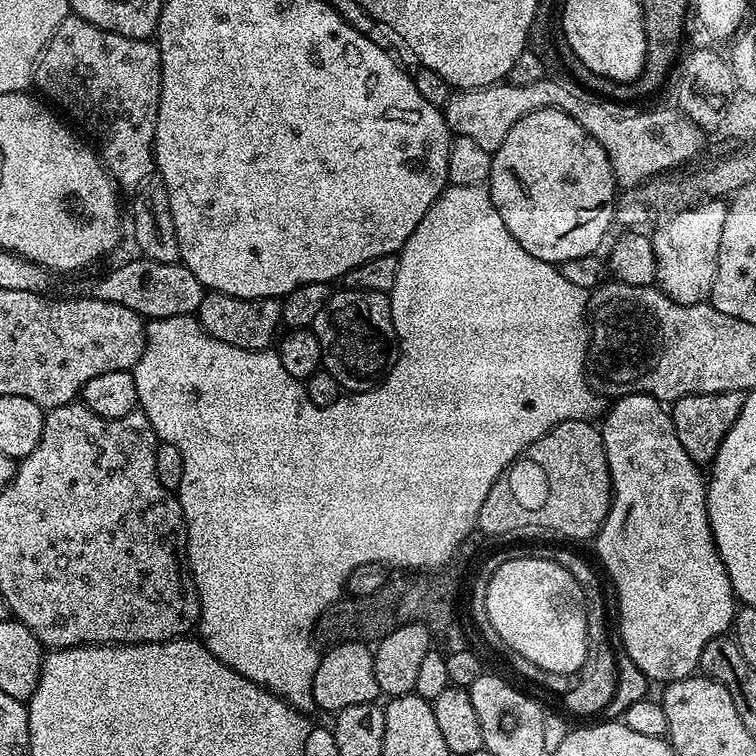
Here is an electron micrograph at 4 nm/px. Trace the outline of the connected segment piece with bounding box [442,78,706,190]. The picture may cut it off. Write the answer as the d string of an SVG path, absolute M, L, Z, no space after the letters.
M545 78L538 82L530 82L530 86L514 86L507 82L501 82L485 88L461 88L453 91L444 104L442 109L444 121L448 124L449 133L462 138L470 138L474 142L478 142L478 146L482 146L482 150L493 153L498 150L498 146L502 146L502 138L506 138L506 134L510 134L510 126L514 126L514 122L526 118L526 114L530 114L534 110L557 108L570 114L570 118L574 118L574 122L578 122L578 126L582 126L582 130L586 130L586 134L590 134L596 139L598 144L602 146L602 150L606 150L606 158L610 158L610 166L616 183L624 190L637 188L639 184L651 180L654 176L683 169L680 167L690 163L704 148L705 129L700 128L690 118L686 118L683 112L675 107L672 107L673 109L648 108L643 112L640 108L631 108L633 106L631 103L609 100L604 96L597 96L578 83L567 83L563 84L560 80Z

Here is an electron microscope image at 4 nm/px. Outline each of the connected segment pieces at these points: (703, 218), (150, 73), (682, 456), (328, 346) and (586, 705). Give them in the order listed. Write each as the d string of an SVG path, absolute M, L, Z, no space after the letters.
M723 199L706 200L694 208L685 208L683 212L675 213L664 222L669 224L661 223L651 233L653 250L659 265L655 283L672 300L677 300L680 304L703 304L711 297L718 270L722 224L726 222L727 213Z
M69 15L36 61L34 84L65 117L73 116L86 131L96 132L98 155L121 189L135 190L153 175L160 50L151 39L126 38Z
M646 394L622 396L613 404L616 405L613 408L611 405L603 413L602 421L604 420L604 424L599 425L602 442L606 450L606 462L610 466L612 504L608 508L604 524L594 537L594 545L596 544L596 552L600 555L600 560L604 563L604 568L608 571L613 586L616 587L616 600L620 603L618 635L624 643L622 651L630 654L630 658L634 658L634 666L638 666L638 670L642 670L642 674L646 674L649 681L681 680L693 675L699 669L702 649L706 646L706 642L710 642L716 636L725 635L731 629L732 622L736 619L738 601L732 594L730 578L726 574L726 566L718 554L718 546L714 542L714 534L708 521L708 489L705 473L700 473L703 472L701 465L695 464L690 458L690 454L686 454L686 450L682 450L682 442L678 442L678 434L672 425L669 409L661 401Z
M333 291L326 306L318 310L311 330L322 346L323 371L334 374L341 389L348 394L369 392L382 383L400 356L392 301L383 292Z
M544 544L541 548L538 548L538 554L544 560L549 560L565 568L574 578L574 582L578 582L578 586L584 592L585 604L588 607L588 649L586 650L586 662L582 662L582 666L576 676L576 685L568 692L563 693L562 700L564 700L565 706L576 716L592 716L588 718L599 717L604 711L606 702L610 702L610 698L614 698L614 690L618 682L618 670L616 669L617 649L612 647L610 631L608 632L607 626L604 625L604 600L600 597L600 580L596 577L595 570L578 553L571 552L568 548L551 548L550 545Z

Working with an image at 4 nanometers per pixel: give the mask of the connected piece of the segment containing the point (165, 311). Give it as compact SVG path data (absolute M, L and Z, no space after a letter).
M135 259L118 265L109 276L100 276L93 284L88 280L80 280L77 284L70 285L67 295L72 298L91 296L93 300L114 302L118 306L126 306L126 310L134 310L145 321L199 313L206 289L183 263Z

